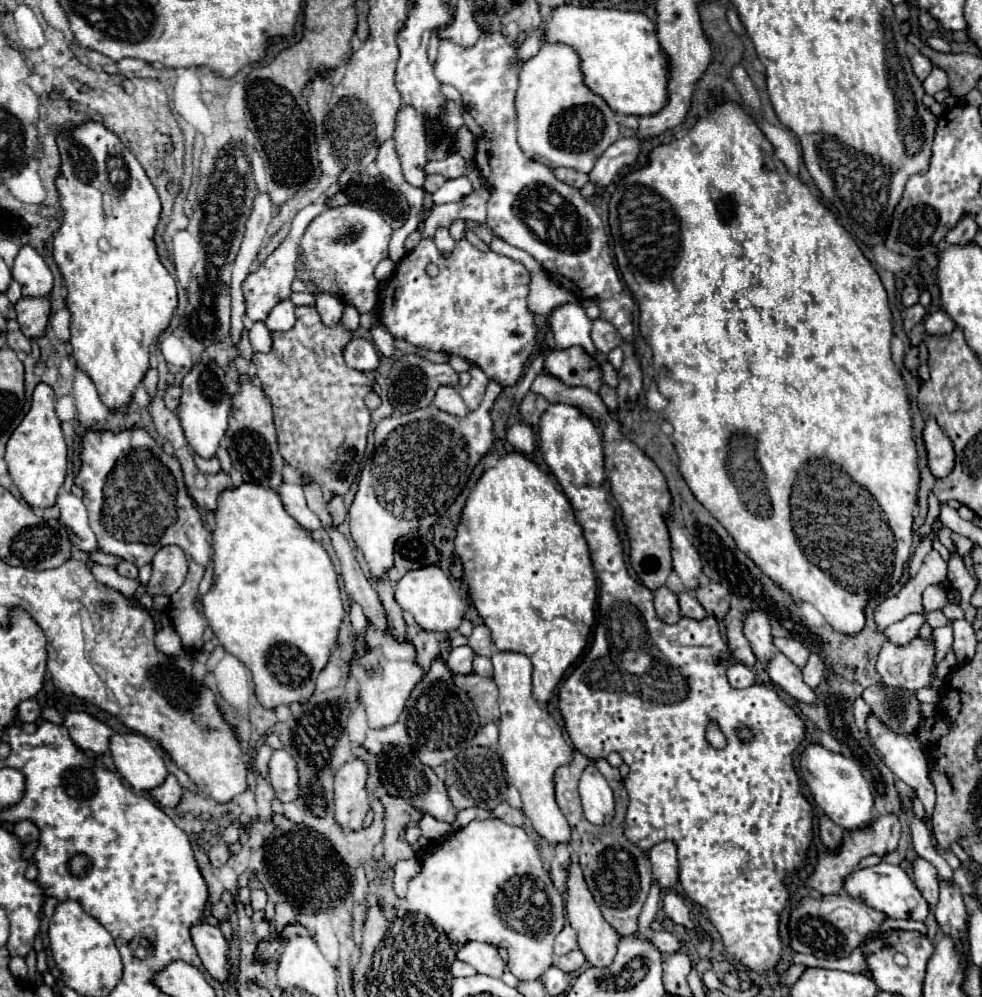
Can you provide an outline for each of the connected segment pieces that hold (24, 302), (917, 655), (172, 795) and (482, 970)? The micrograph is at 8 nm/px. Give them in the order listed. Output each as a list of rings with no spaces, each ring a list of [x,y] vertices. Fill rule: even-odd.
[[[21,298],[15,304],[17,322],[27,338],[39,338],[45,334],[51,316],[49,298]]]
[[[915,636],[907,646],[895,646],[891,642],[883,642],[883,648],[879,652],[877,660],[877,672],[881,674],[881,680],[887,686],[903,686],[907,690],[921,690],[921,688],[933,688],[939,690],[943,686],[943,680],[935,674],[935,640],[933,636],[921,638]]]
[[[169,774],[167,780],[165,780],[159,788],[151,790],[149,794],[151,794],[163,808],[165,808],[165,806],[167,806],[167,808],[175,808],[175,806],[179,804],[181,796],[183,796],[183,788],[181,788],[177,776],[175,776],[175,774]]]
[[[467,942],[459,948],[457,958],[471,964],[479,974],[501,978],[505,970],[505,962],[501,960],[497,948],[485,942]]]

